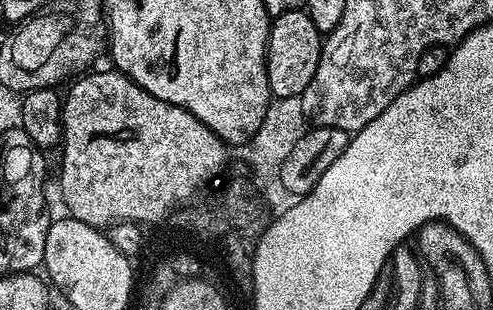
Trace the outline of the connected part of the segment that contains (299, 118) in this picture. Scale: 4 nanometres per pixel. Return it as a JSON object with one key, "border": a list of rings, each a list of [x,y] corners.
{"border":[[[302,97],[298,98],[276,98],[271,101],[269,108],[265,112],[265,120],[261,120],[261,128],[245,144],[247,150],[247,166],[255,173],[253,182],[256,187],[261,188],[262,197],[265,199],[270,213],[278,216],[289,212],[297,201],[297,195],[285,188],[281,180],[283,162],[297,148],[297,140],[306,134],[309,129],[307,113],[303,111]]]}

